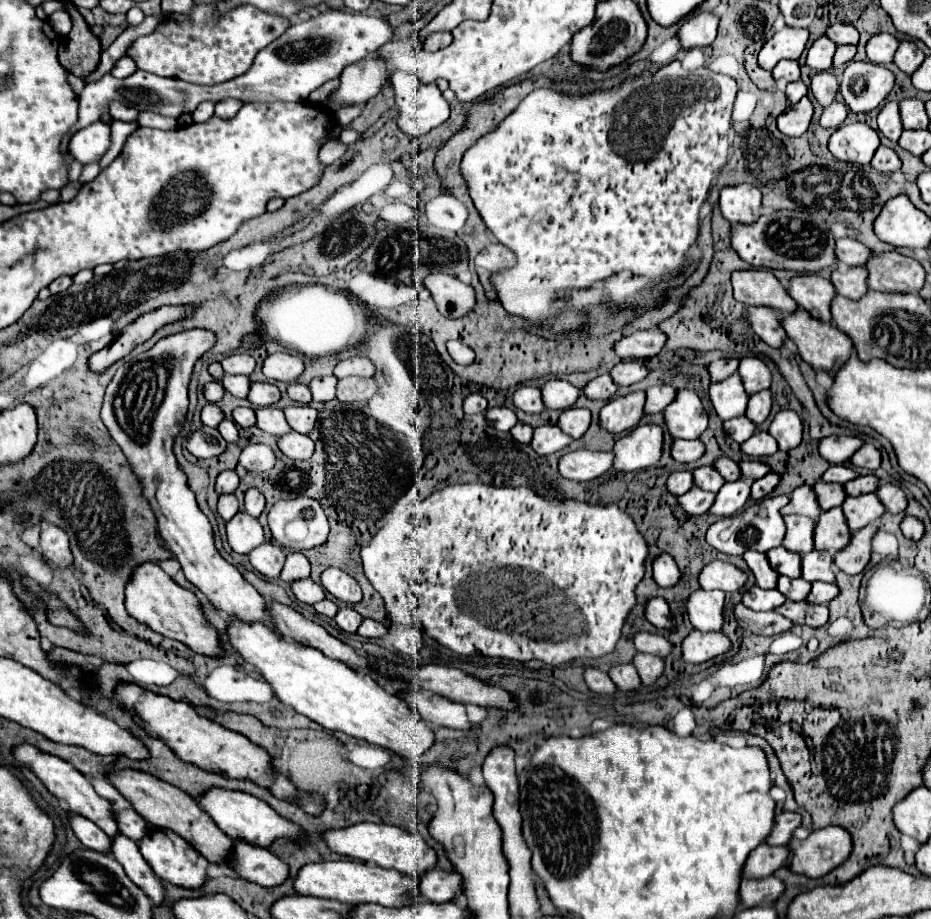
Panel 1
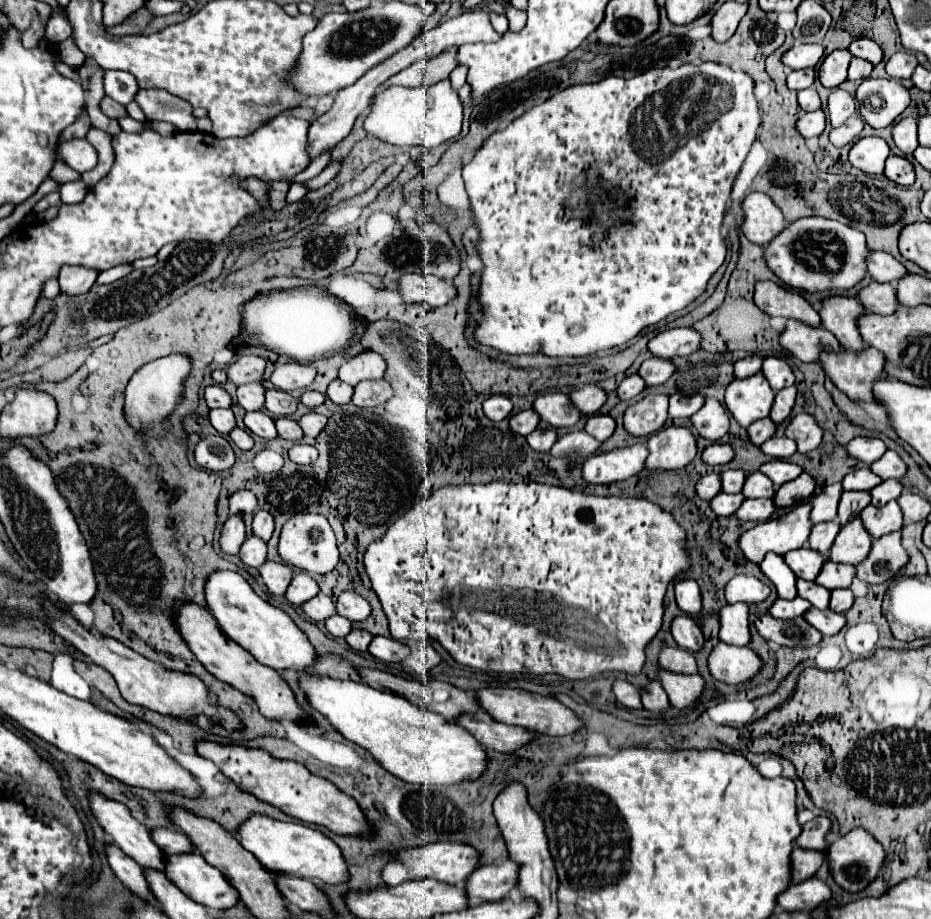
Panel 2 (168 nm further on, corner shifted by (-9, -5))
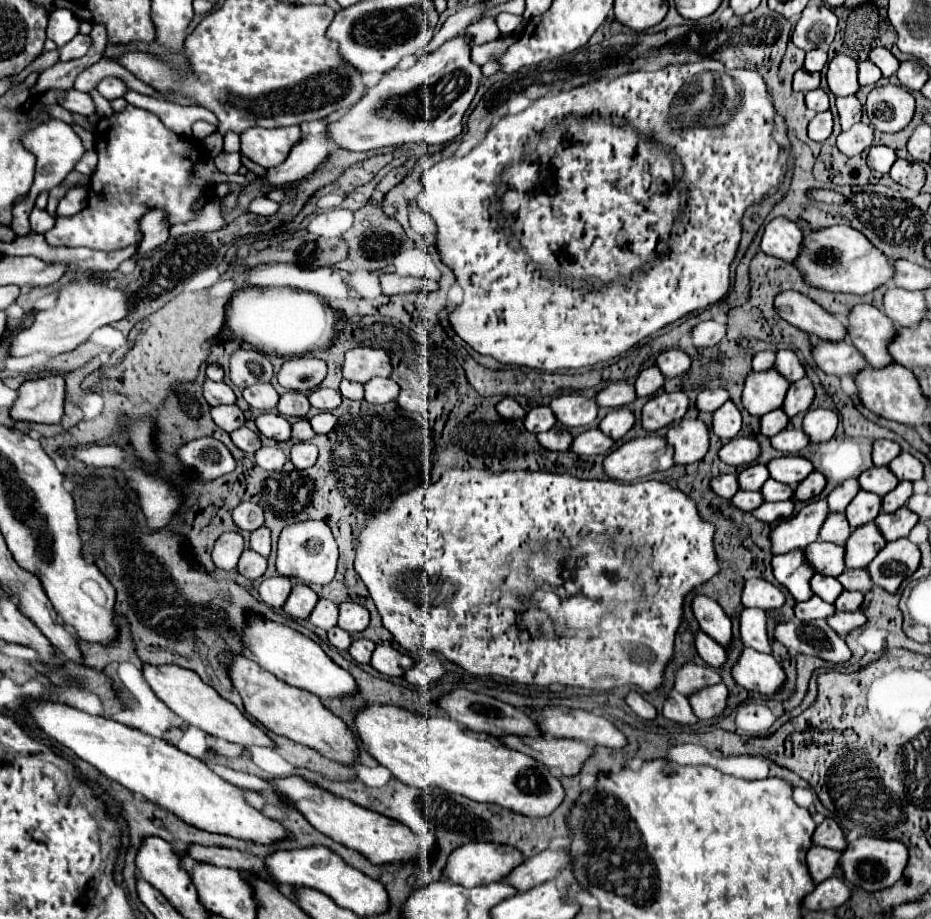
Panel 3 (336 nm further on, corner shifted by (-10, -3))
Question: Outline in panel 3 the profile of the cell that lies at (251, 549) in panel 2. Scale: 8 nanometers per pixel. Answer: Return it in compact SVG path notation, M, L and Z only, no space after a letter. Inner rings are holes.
M246 549L242 553L242 557L240 557L240 561L238 561L236 571L240 575L244 575L246 579L250 579L250 581L260 579L264 575L264 571L266 571L266 559L262 555L254 555L254 551Z

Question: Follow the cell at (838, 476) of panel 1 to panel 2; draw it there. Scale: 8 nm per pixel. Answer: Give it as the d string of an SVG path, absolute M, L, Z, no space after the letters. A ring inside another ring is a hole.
M869 467L857 469L857 471L849 473L849 475L845 475L843 481L841 481L845 491L849 491L849 489L853 489L853 491L869 491L869 489L873 489L873 485L879 485L879 483L881 483L881 479Z

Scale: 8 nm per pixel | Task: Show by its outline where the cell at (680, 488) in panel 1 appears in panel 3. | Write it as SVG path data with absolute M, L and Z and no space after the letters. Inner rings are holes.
M720 475L714 479L712 487L714 487L716 495L722 495L724 499L730 501L736 495L736 491L740 489L738 487L738 475Z

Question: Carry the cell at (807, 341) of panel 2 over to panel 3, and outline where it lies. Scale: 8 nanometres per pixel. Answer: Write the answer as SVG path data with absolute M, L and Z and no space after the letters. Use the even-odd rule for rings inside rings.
M846 341L816 343L814 361L826 375L834 377L856 377L862 367L868 367L868 361L862 357L862 353Z

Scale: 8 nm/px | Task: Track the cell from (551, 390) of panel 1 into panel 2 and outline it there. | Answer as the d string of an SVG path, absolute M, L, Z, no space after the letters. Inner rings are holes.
M585 385L581 389L573 389L569 393L569 399L573 407L577 407L583 415L593 415L605 403L605 391L597 385Z

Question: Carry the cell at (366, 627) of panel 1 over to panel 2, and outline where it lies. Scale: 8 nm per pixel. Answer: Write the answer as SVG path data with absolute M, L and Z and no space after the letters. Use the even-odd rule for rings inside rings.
M375 635L371 645L369 645L369 653L379 657L381 661L387 661L387 663L397 663L401 659L405 659L409 655L409 647L401 641L395 641L391 637L381 637L381 635Z

